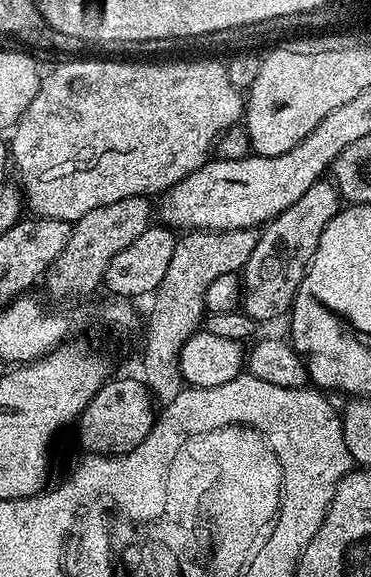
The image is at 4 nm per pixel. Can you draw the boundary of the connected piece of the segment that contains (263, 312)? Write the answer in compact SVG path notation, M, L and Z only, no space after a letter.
M320 179L293 203L285 211L281 211L272 221L262 226L257 247L253 247L253 255L249 255L249 263L241 270L241 309L248 313L257 323L271 321L290 310L291 304L295 302L297 291L301 287L301 279L317 251L317 243L321 243L321 235L325 235L325 227L337 216L341 208L339 190L335 188L330 180Z

